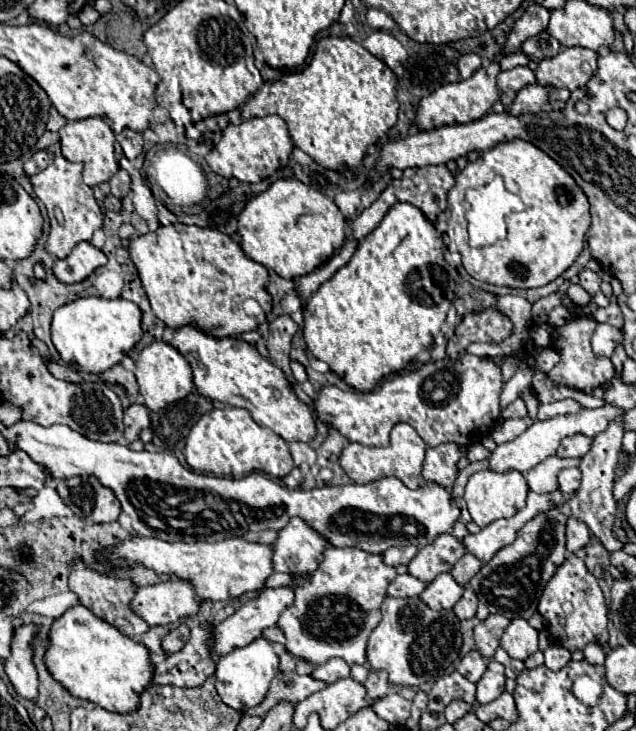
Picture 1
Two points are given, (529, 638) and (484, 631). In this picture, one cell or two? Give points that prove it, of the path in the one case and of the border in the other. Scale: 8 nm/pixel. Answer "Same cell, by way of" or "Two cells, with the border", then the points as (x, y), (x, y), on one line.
Two cells, with the border (500, 647), (501, 636), (503, 635), (505, 628), (509, 626), (510, 621)

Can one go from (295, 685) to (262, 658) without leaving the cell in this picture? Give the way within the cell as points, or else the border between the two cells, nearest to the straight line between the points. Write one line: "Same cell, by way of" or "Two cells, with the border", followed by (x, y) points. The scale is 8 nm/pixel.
Two cells, with the border (246, 711), (263, 702), (269, 693), (271, 682), (280, 671)

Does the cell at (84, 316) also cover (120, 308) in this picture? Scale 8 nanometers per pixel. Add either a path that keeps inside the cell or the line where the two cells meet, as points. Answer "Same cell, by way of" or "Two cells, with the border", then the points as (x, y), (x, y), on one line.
Same cell, by way of (100, 307)

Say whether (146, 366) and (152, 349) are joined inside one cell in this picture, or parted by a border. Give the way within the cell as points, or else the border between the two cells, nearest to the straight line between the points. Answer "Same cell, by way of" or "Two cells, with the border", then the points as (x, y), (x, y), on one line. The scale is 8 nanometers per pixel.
Same cell, by way of (148, 358)

